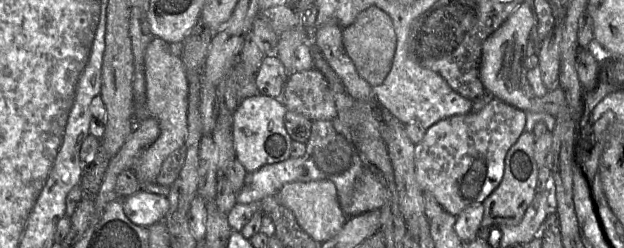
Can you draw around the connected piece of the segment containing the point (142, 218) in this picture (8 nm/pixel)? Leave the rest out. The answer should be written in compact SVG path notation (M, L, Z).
M139 189L129 197L123 198L123 211L136 225L149 227L163 221L169 209L166 196Z

